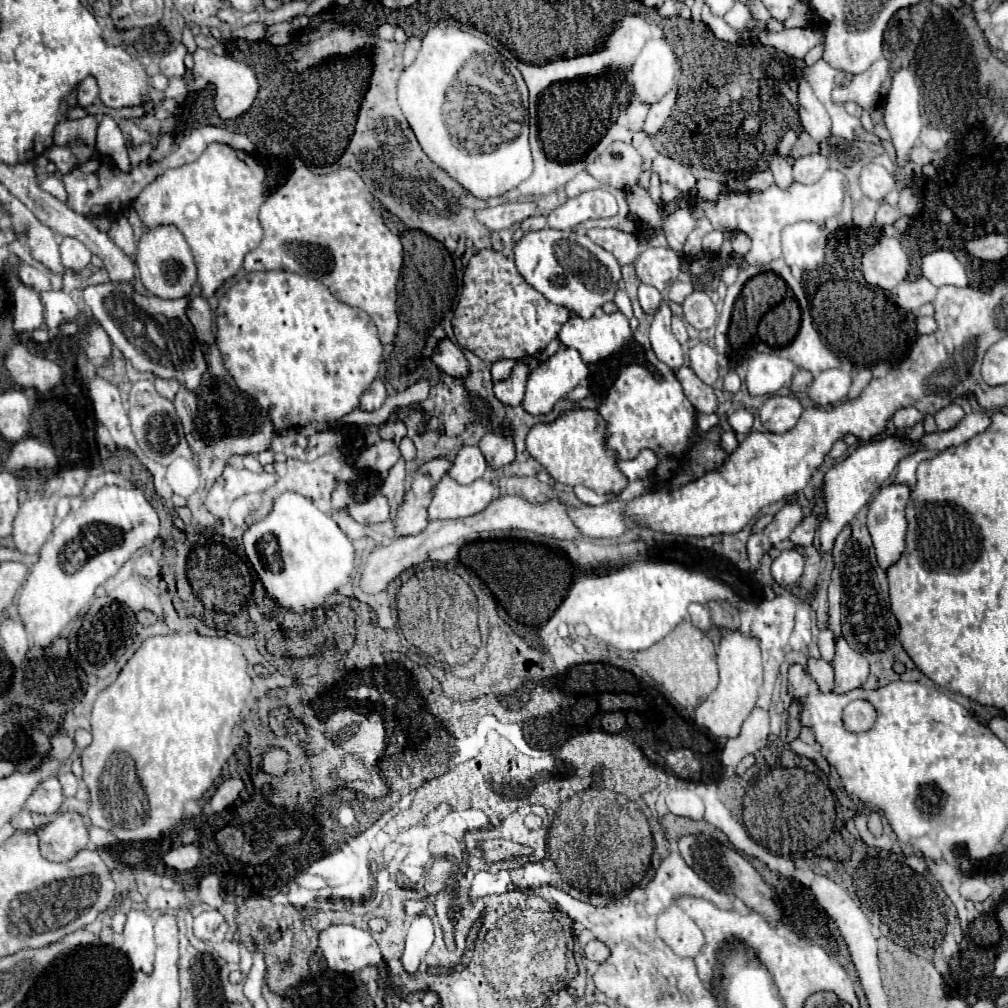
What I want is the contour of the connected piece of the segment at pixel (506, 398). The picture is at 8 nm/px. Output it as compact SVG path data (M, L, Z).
M516 362L510 372L510 378L498 380L494 384L496 398L500 398L500 402L504 402L504 404L512 404L512 406L520 404L524 398L528 374L530 374L530 366L526 362Z

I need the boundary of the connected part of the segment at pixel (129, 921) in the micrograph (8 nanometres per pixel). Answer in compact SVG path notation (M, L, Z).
M132 908L126 914L122 952L130 958L134 970L152 972L154 962L154 922L142 908Z

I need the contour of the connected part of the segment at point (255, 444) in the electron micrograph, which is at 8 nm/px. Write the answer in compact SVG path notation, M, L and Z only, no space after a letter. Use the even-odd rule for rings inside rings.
M210 346L204 354L204 360L208 364L202 382L196 392L188 390L186 386L180 386L174 406L176 414L182 420L186 440L192 448L192 452L198 456L198 464L202 470L202 488L208 490L216 478L222 474L224 466L228 464L228 458L234 454L256 454L262 450L268 450L270 440L274 438L274 426L268 422L268 416L256 406L254 400L248 398L230 378L230 374L224 370L222 358L218 354L216 346Z

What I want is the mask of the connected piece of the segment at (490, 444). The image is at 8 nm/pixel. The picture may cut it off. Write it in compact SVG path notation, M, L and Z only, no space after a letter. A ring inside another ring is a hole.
M506 426L504 434L488 432L480 440L480 450L488 462L492 462L496 468L510 464L516 458L514 450L514 436L510 432L510 426Z

